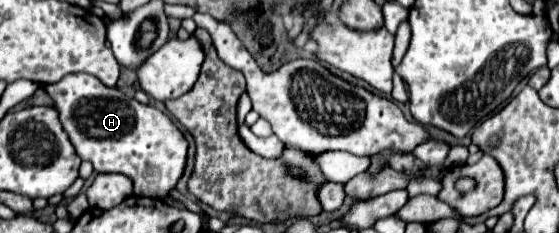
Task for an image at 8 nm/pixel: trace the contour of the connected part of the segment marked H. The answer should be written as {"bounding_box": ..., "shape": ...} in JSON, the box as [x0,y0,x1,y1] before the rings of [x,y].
{"bounding_box":[47,74,187,200],"shape":[[[69,74],[47,86],[55,100],[61,124],[69,134],[81,160],[93,162],[95,172],[115,172],[131,178],[133,194],[165,200],[177,186],[187,164],[187,148],[183,132],[153,106],[127,98],[119,88],[109,88],[89,74]]]}

